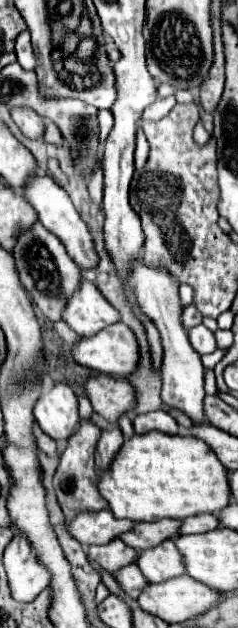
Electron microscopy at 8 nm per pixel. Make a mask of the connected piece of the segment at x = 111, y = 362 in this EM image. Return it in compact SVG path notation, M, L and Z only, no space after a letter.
M114 323L92 337L82 337L72 345L76 363L116 377L126 377L136 369L138 343L130 329Z

